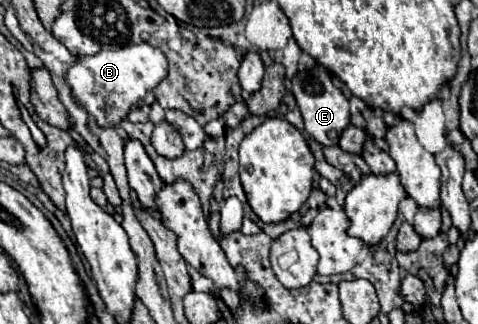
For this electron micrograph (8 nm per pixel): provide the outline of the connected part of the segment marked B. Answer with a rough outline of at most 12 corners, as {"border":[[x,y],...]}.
{"border":[[138,43],[68,67],[74,101],[98,127],[120,125],[168,75]]}

